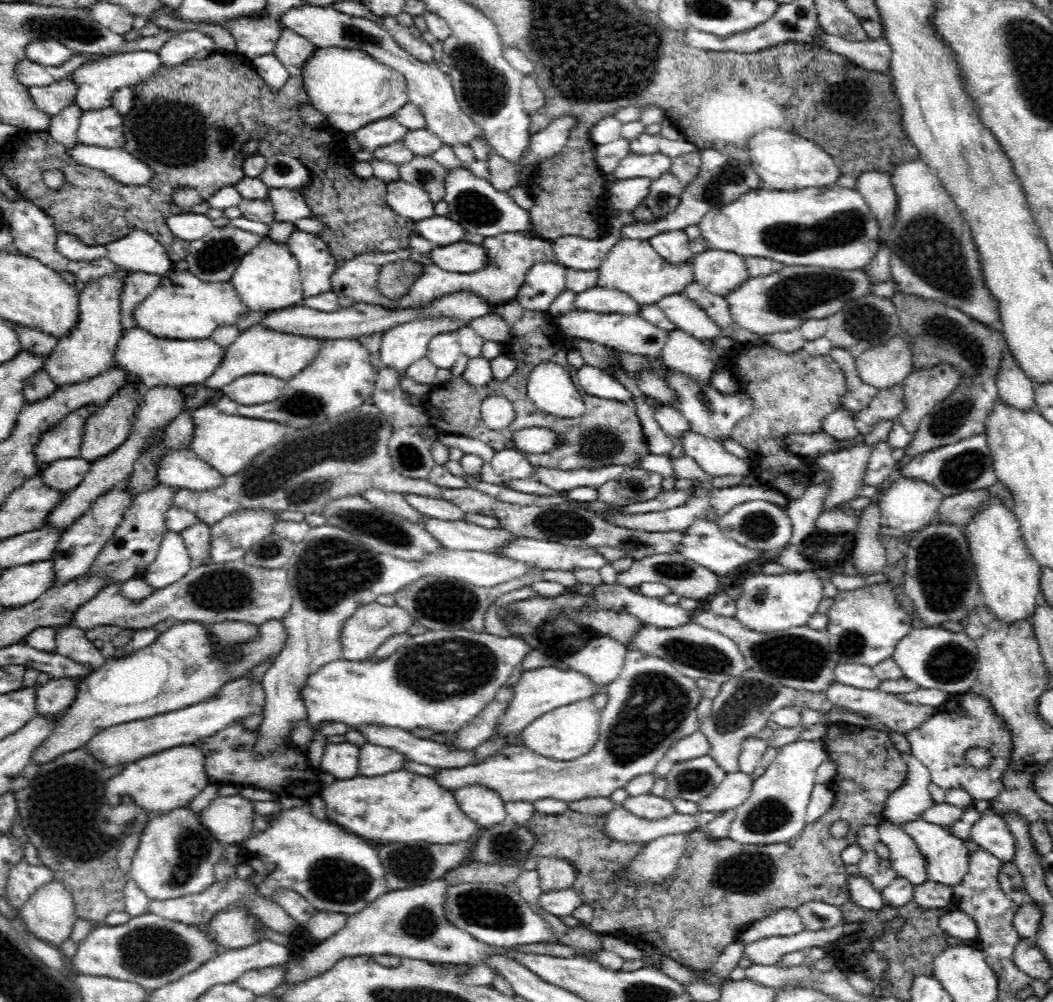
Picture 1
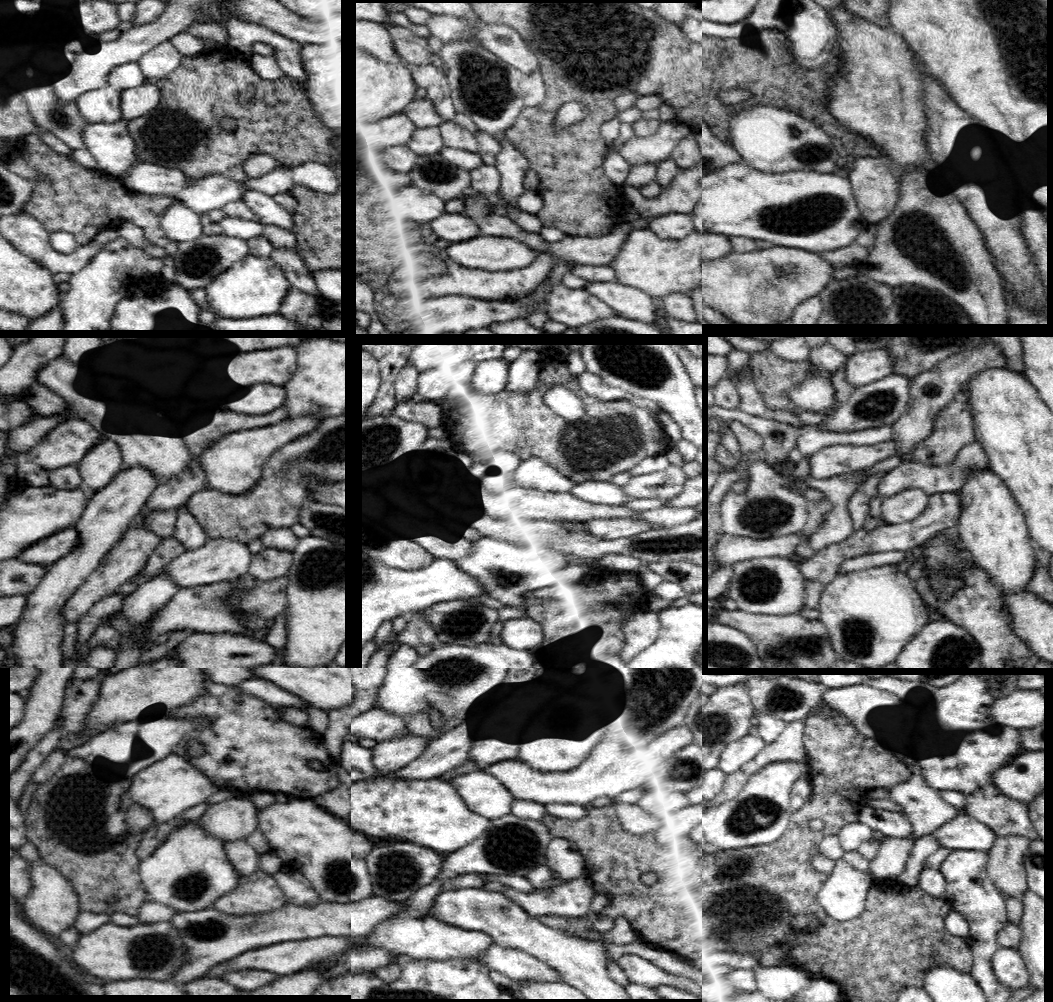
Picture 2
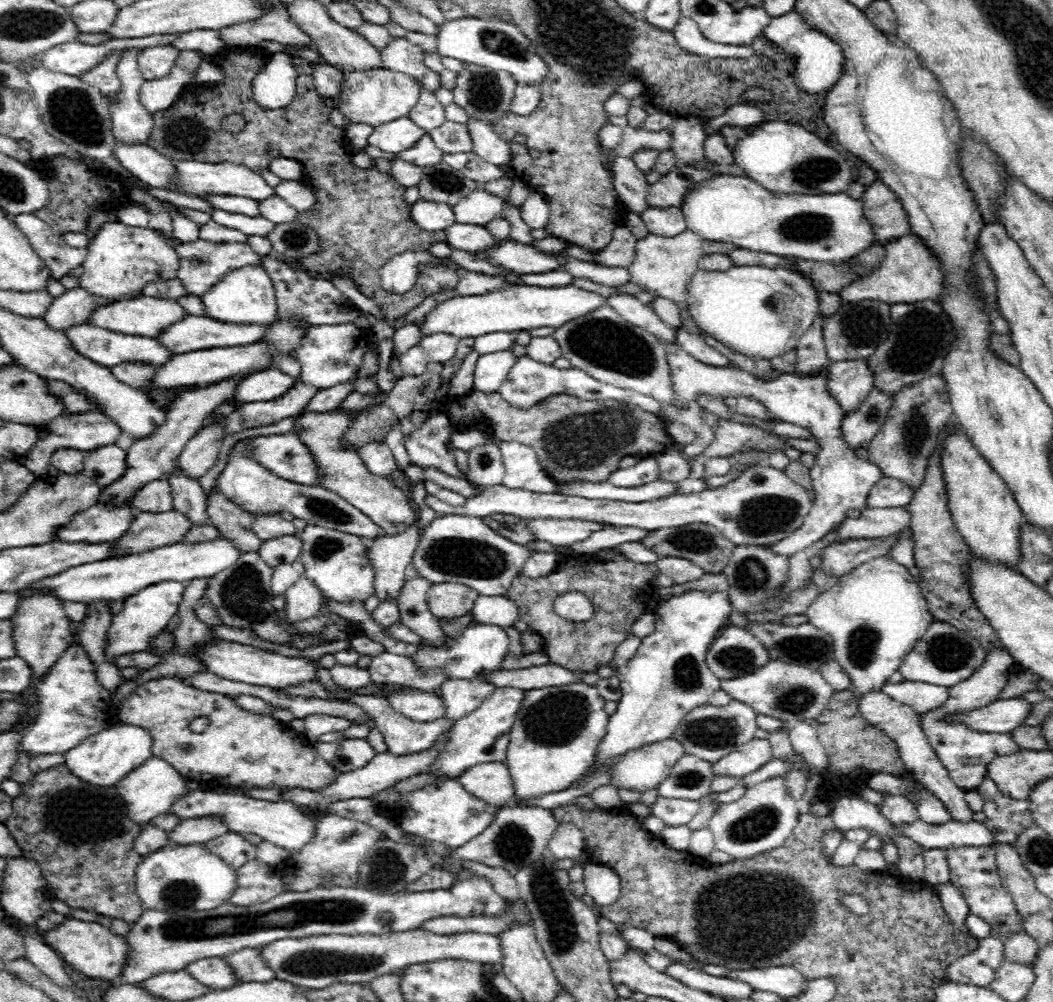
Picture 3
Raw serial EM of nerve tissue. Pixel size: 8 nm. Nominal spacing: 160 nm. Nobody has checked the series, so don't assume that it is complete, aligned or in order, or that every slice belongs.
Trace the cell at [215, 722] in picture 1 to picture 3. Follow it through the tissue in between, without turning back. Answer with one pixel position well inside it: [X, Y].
[104, 759]

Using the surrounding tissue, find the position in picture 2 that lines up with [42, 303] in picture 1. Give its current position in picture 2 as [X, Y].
[35, 305]

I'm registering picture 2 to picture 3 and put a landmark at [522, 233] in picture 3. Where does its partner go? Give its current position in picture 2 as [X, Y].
[523, 228]

